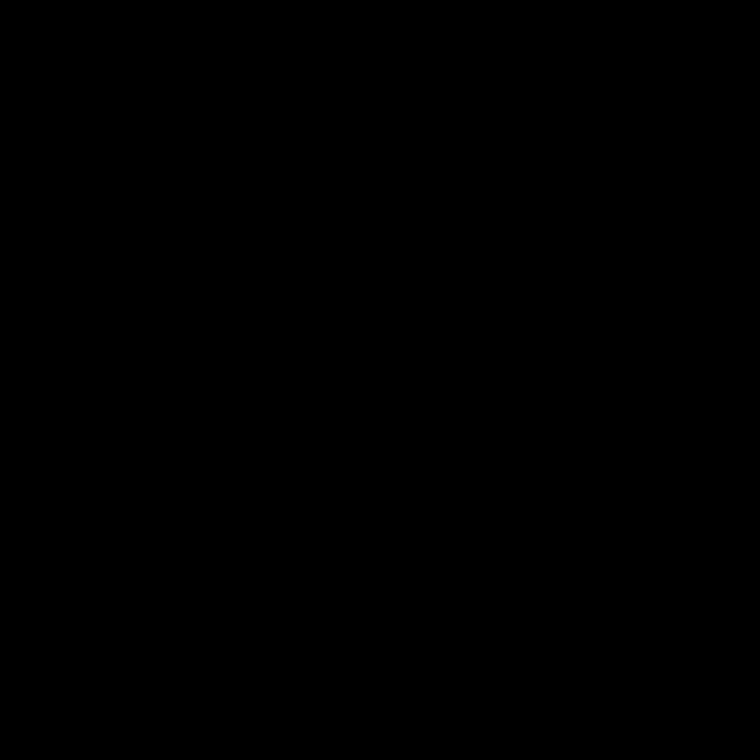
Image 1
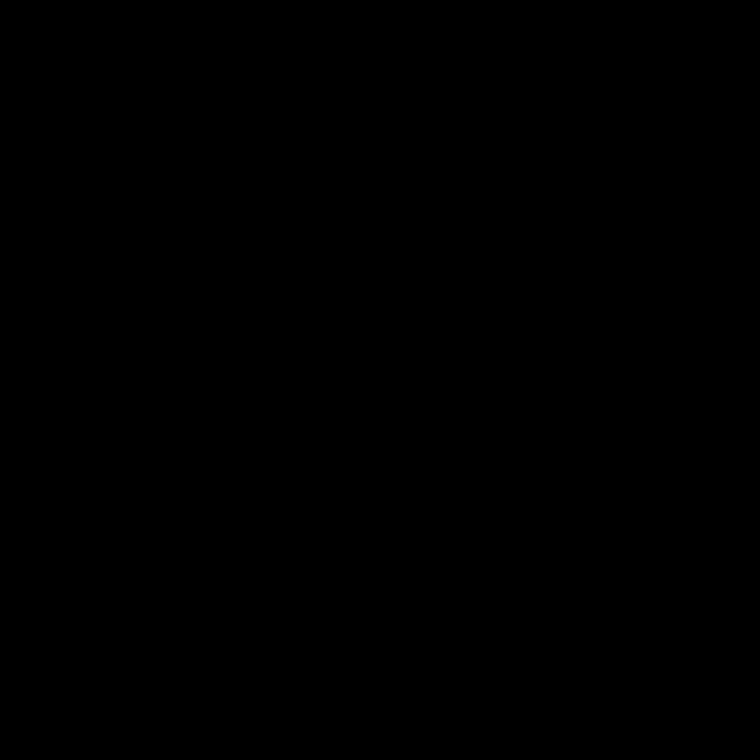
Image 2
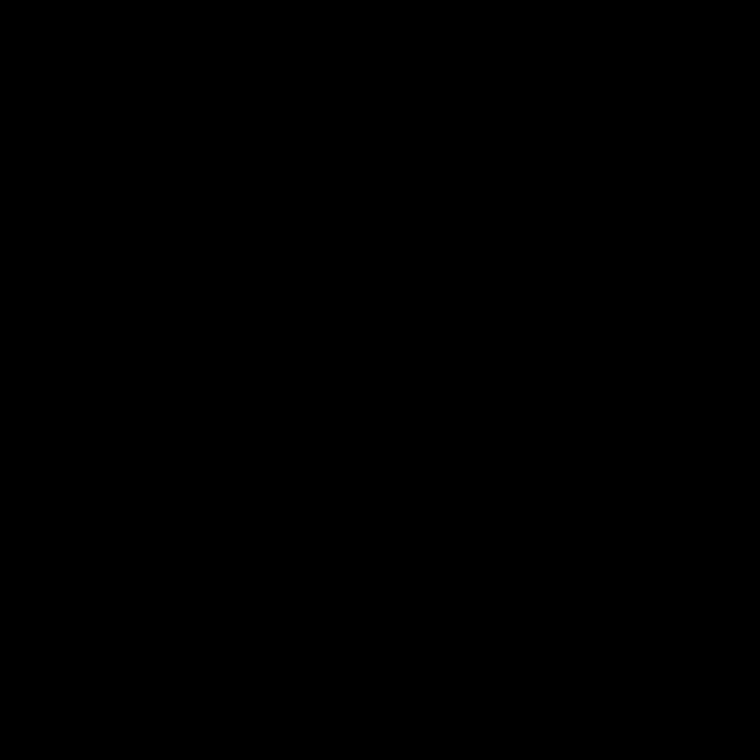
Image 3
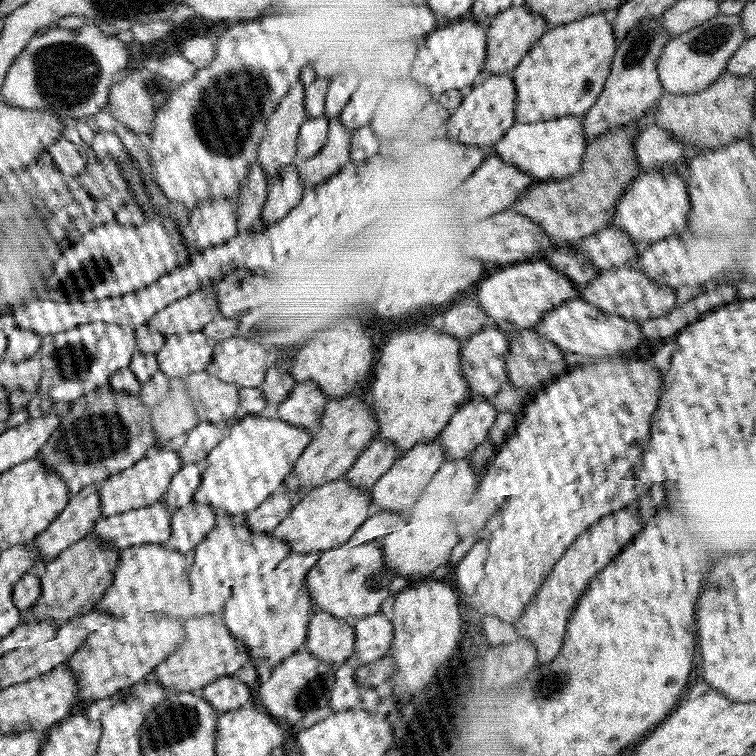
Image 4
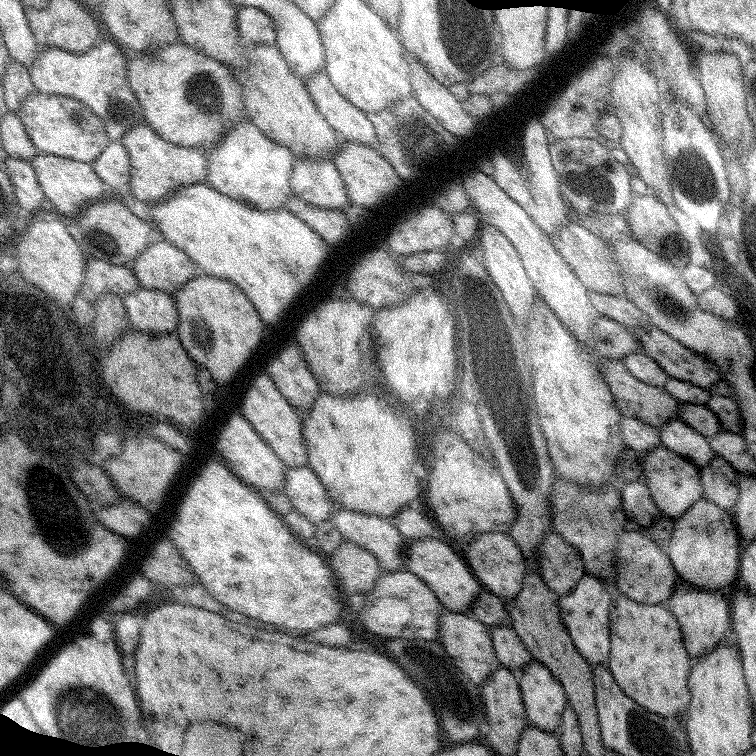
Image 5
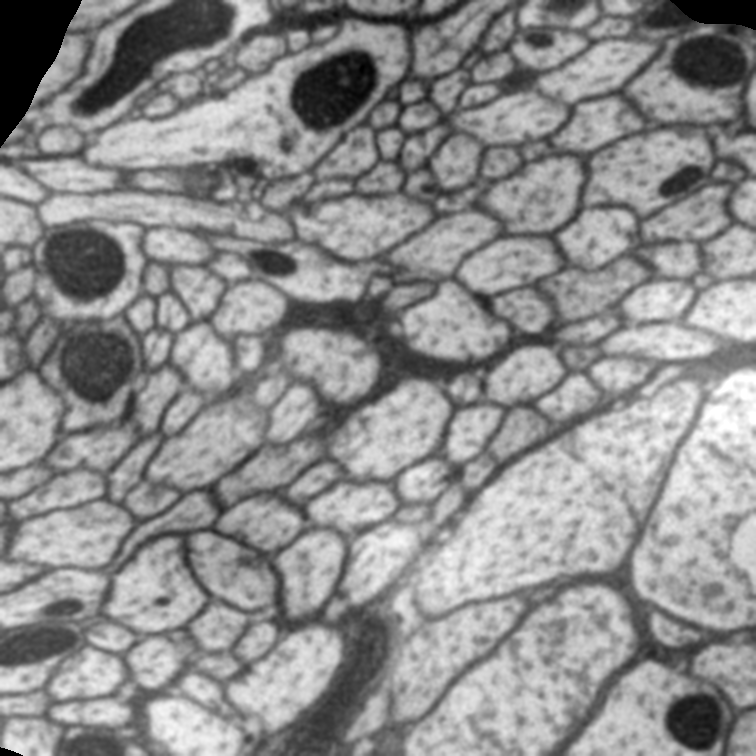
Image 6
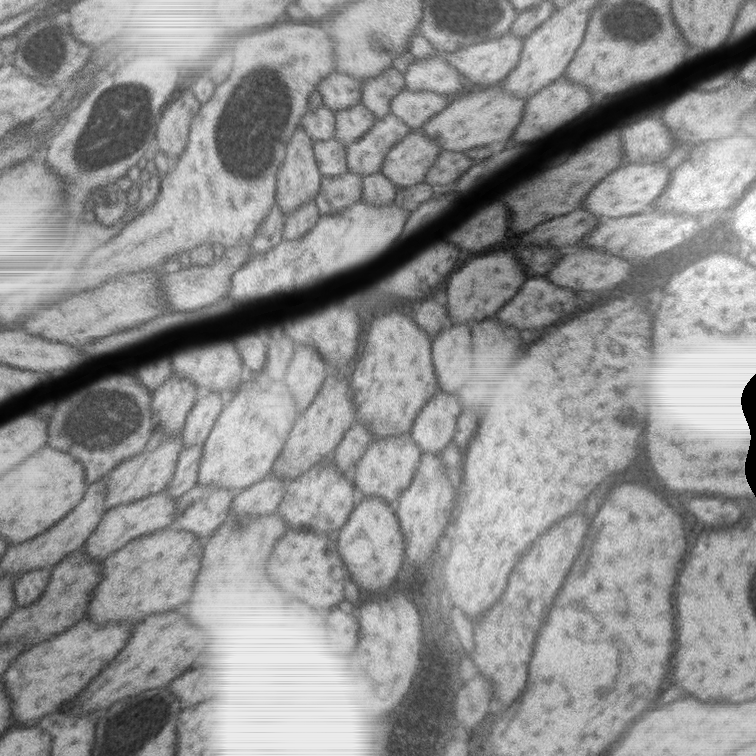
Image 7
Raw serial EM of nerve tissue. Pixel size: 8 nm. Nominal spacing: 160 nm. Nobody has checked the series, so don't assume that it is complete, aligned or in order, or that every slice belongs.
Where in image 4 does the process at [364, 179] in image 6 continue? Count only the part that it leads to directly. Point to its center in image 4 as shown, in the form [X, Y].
[336, 154]

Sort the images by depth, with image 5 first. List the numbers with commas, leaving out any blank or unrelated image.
5, 4, 7, 6

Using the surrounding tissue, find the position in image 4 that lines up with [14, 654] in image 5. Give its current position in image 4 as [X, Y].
[734, 719]

